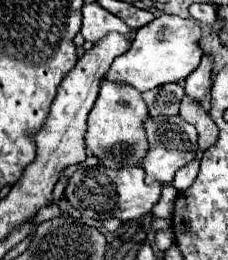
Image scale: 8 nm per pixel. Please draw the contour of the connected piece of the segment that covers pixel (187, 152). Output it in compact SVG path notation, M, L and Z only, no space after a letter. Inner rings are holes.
M175 115L175 117L149 117L149 119L145 119L143 127L147 133L147 141L149 141L149 149L141 161L141 165L145 169L145 181L147 183L153 183L153 181L171 183L177 169L181 169L185 163L195 159L197 131L193 125L189 125L179 115Z

